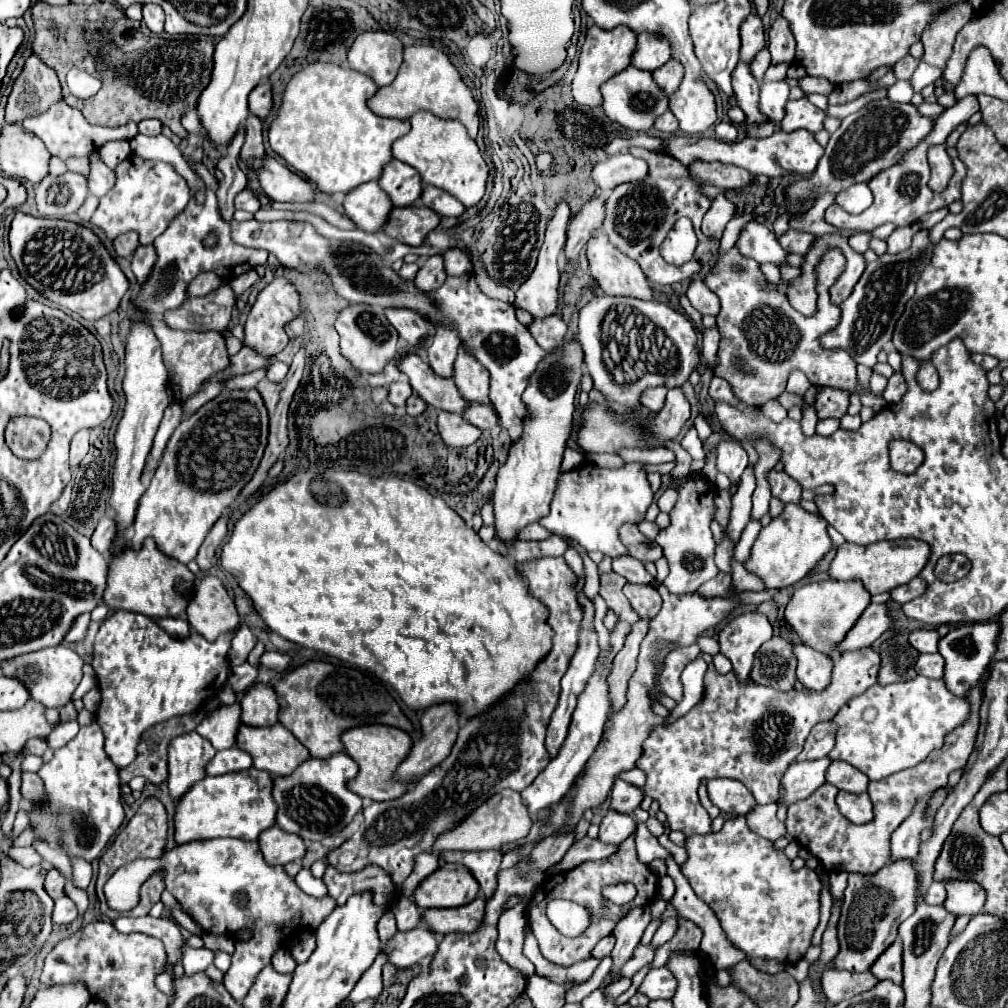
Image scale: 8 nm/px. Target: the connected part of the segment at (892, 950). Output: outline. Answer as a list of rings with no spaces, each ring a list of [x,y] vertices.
[[[896,939],[880,957],[874,961],[874,967],[870,967],[870,973],[878,979],[890,979],[894,983],[902,983],[902,943]]]

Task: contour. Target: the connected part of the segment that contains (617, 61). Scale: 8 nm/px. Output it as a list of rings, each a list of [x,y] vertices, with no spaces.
[[[592,25],[586,33],[582,51],[578,55],[578,71],[572,79],[572,97],[576,103],[586,105],[586,107],[598,107],[602,105],[602,95],[600,95],[600,85],[610,79],[612,75],[622,73],[628,65],[630,59],[634,55],[634,47],[636,47],[636,33],[630,31],[628,27],[614,27],[610,31],[600,29],[598,25]]]

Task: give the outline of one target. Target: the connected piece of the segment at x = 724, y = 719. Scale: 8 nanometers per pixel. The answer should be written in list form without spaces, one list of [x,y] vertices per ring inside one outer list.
[[[860,649],[860,651],[848,651],[842,653],[840,659],[834,665],[830,687],[822,691],[810,691],[806,687],[790,689],[790,691],[774,691],[774,687],[766,687],[760,683],[752,683],[752,679],[746,679],[742,683],[734,671],[720,675],[716,673],[714,665],[708,665],[708,671],[704,675],[704,693],[702,699],[680,719],[676,719],[670,725],[656,725],[654,731],[648,735],[648,739],[642,745],[642,755],[636,761],[636,767],[640,767],[646,773],[646,787],[644,793],[660,801],[660,809],[666,813],[666,819],[670,823],[672,831],[682,831],[686,837],[690,835],[704,835],[710,833],[710,817],[706,809],[698,801],[698,787],[700,779],[728,778],[742,781],[758,805],[776,803],[778,801],[778,785],[788,769],[788,765],[800,755],[802,743],[806,741],[806,735],[812,731],[814,725],[832,719],[838,709],[850,699],[850,695],[860,695],[868,687],[876,683],[880,667],[880,655],[874,649]]]

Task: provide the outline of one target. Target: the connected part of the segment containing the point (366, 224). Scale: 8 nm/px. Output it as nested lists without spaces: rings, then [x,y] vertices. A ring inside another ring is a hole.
[[[376,181],[362,183],[346,195],[346,215],[356,223],[358,229],[368,233],[380,233],[386,215],[392,211],[390,197],[380,189]]]

